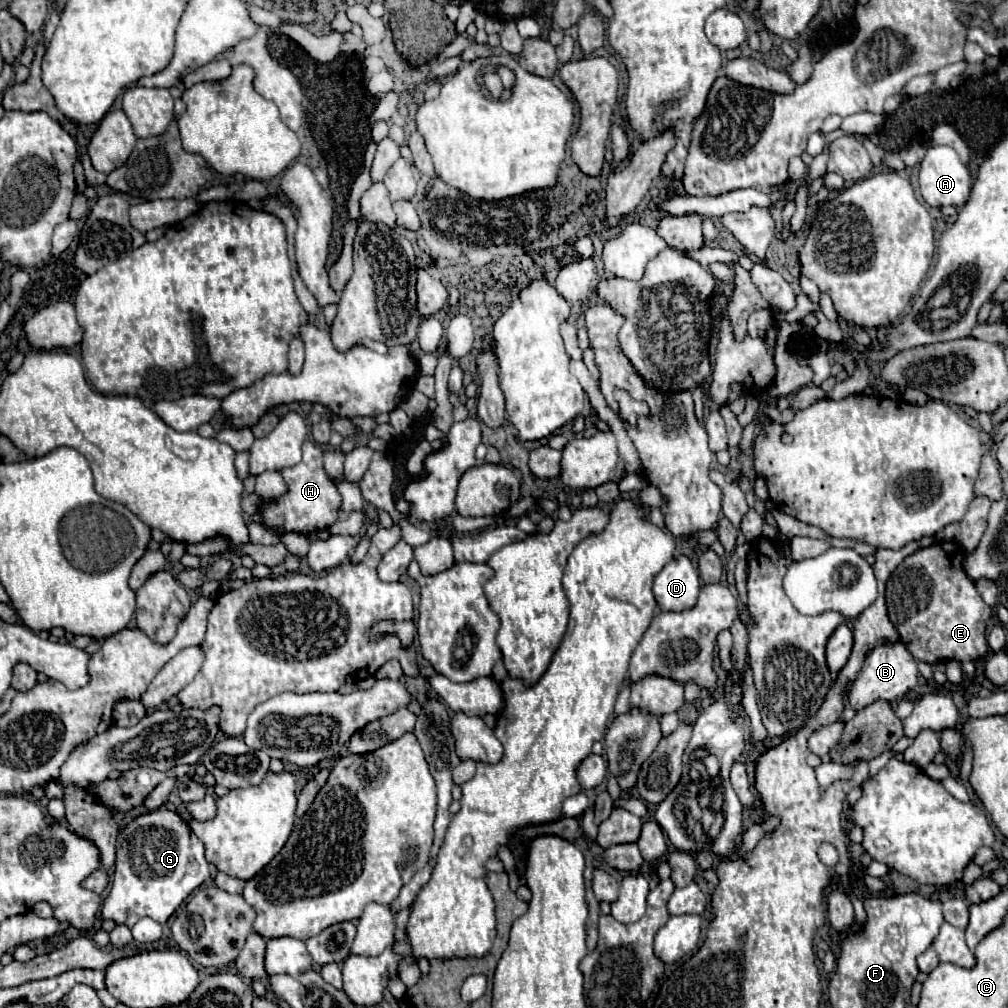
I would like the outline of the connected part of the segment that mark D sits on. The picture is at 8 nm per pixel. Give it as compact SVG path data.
M679 555L655 577L653 595L661 611L683 611L697 603L699 575L687 555Z

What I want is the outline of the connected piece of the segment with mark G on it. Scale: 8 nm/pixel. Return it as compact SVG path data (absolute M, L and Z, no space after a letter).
M157 809L143 813L117 835L113 885L103 901L101 919L111 919L127 927L133 927L143 917L165 923L185 897L209 879L209 875L203 843L175 811Z

